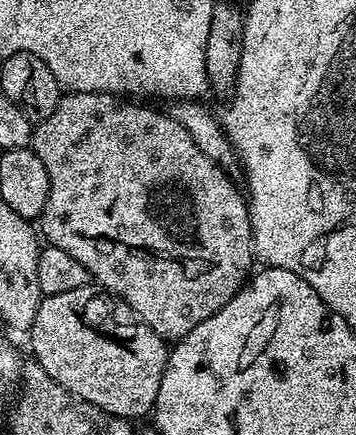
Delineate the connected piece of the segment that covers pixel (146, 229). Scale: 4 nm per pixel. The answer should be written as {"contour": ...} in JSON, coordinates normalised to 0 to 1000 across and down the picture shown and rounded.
{"contour":[[[216,209],[208,214],[188,214],[174,221],[160,241],[160,251],[149,251],[149,260],[138,260],[138,269],[126,269],[112,283],[96,294],[87,313],[87,345],[104,352],[104,361],[115,361],[115,379],[126,379],[126,398],[138,398],[138,462],[126,471],[115,497],[115,515],[121,513],[121,531],[115,522],[115,540],[124,552],[146,568],[160,572],[183,572],[183,582],[194,582],[194,591],[216,591],[216,600],[228,600],[228,609],[239,609],[247,634],[258,644],[267,641],[281,651],[292,671],[309,674],[323,680],[326,687],[343,687],[346,694],[362,699],[362,703],[379,713],[382,724],[402,736],[404,743],[419,745],[444,770],[472,784],[500,784],[514,772],[528,770],[542,756],[553,756],[553,747],[565,747],[565,738],[576,738],[576,729],[598,729],[598,720],[610,720],[621,708],[629,706],[654,680],[671,671],[674,660],[694,648],[699,634],[708,630],[711,611],[711,570],[705,563],[705,487],[699,483],[699,467],[691,455],[660,432],[660,421],[635,402],[629,386],[612,375],[601,375],[598,368],[579,356],[565,352],[565,343],[542,324],[542,315],[531,315],[531,306],[514,290],[500,283],[492,274],[483,274],[478,262],[461,260],[458,264],[447,255],[433,255],[424,246],[399,246],[399,234],[390,232],[360,232],[354,225],[331,218],[315,218],[298,209]]]}

